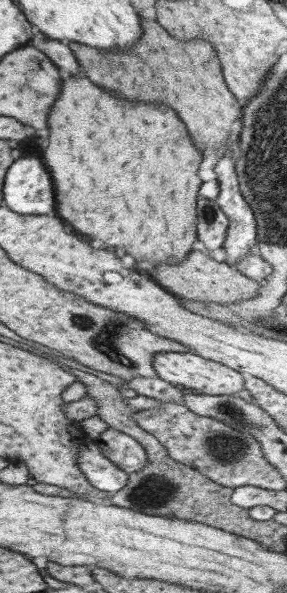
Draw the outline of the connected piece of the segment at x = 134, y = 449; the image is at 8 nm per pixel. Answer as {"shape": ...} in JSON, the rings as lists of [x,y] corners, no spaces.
{"shape":[[[107,428],[95,439],[101,453],[108,457],[115,466],[126,471],[127,474],[135,473],[144,468],[148,457],[144,447],[130,435],[115,428]]]}

